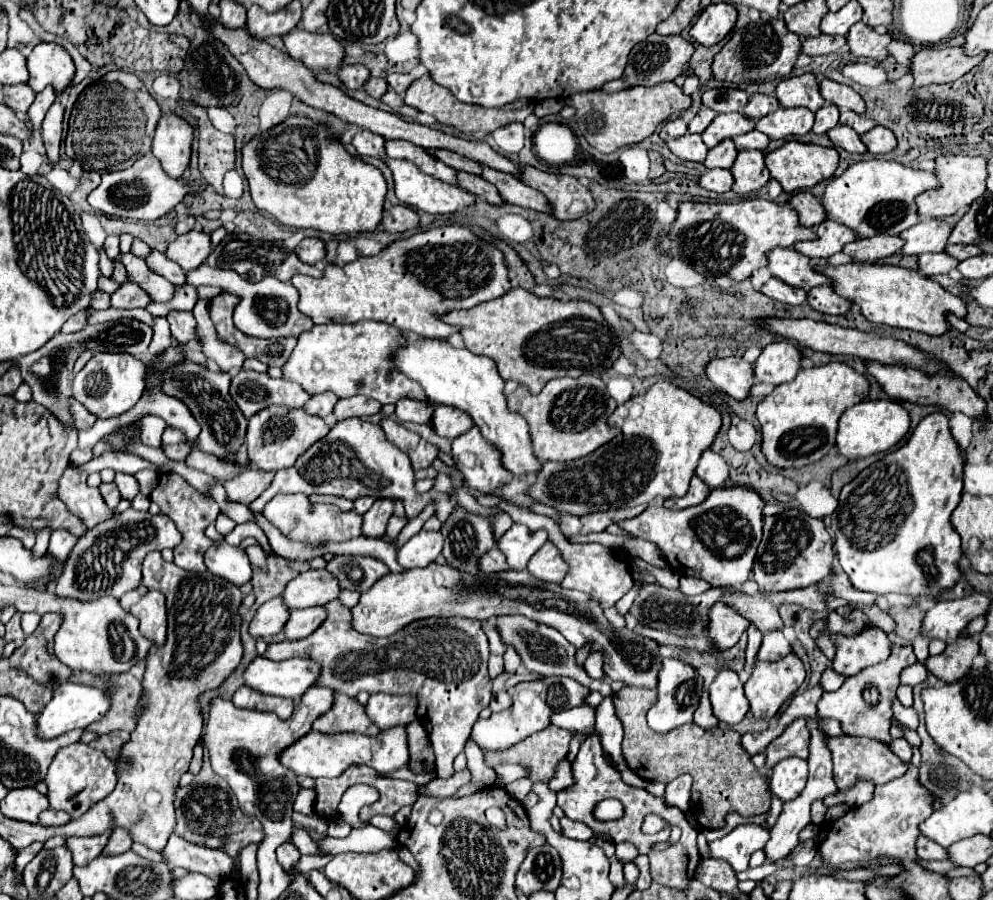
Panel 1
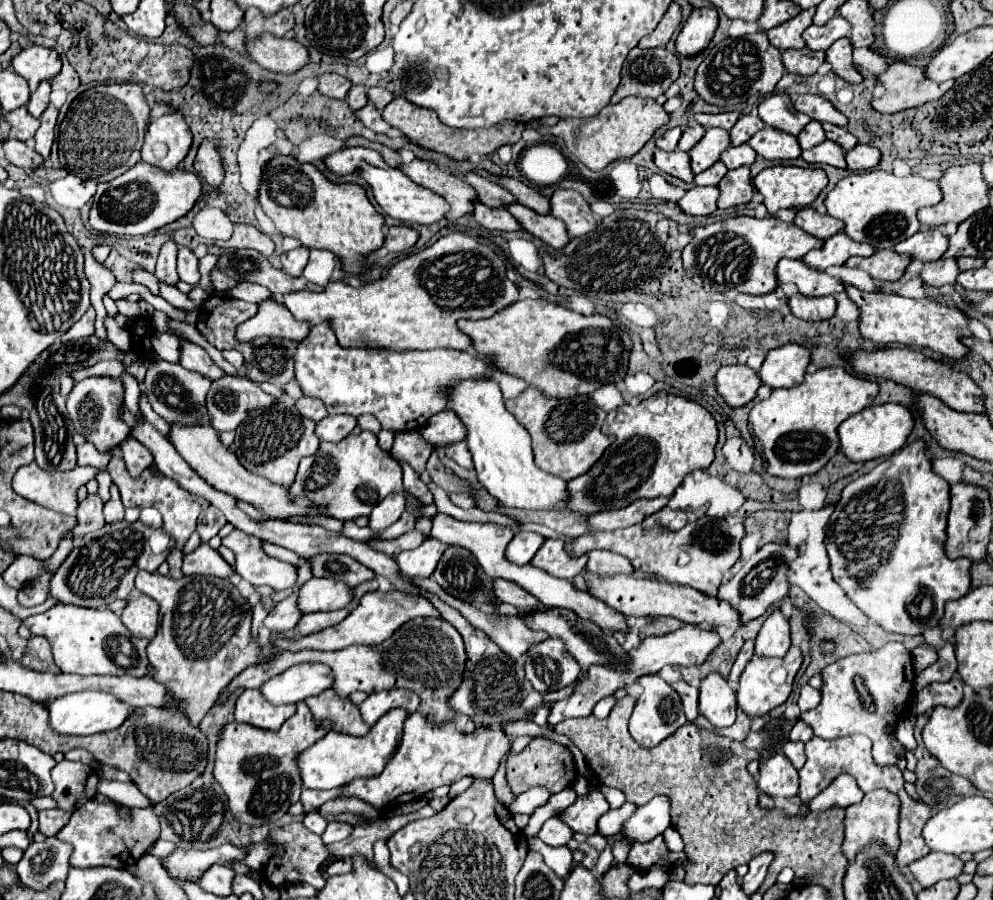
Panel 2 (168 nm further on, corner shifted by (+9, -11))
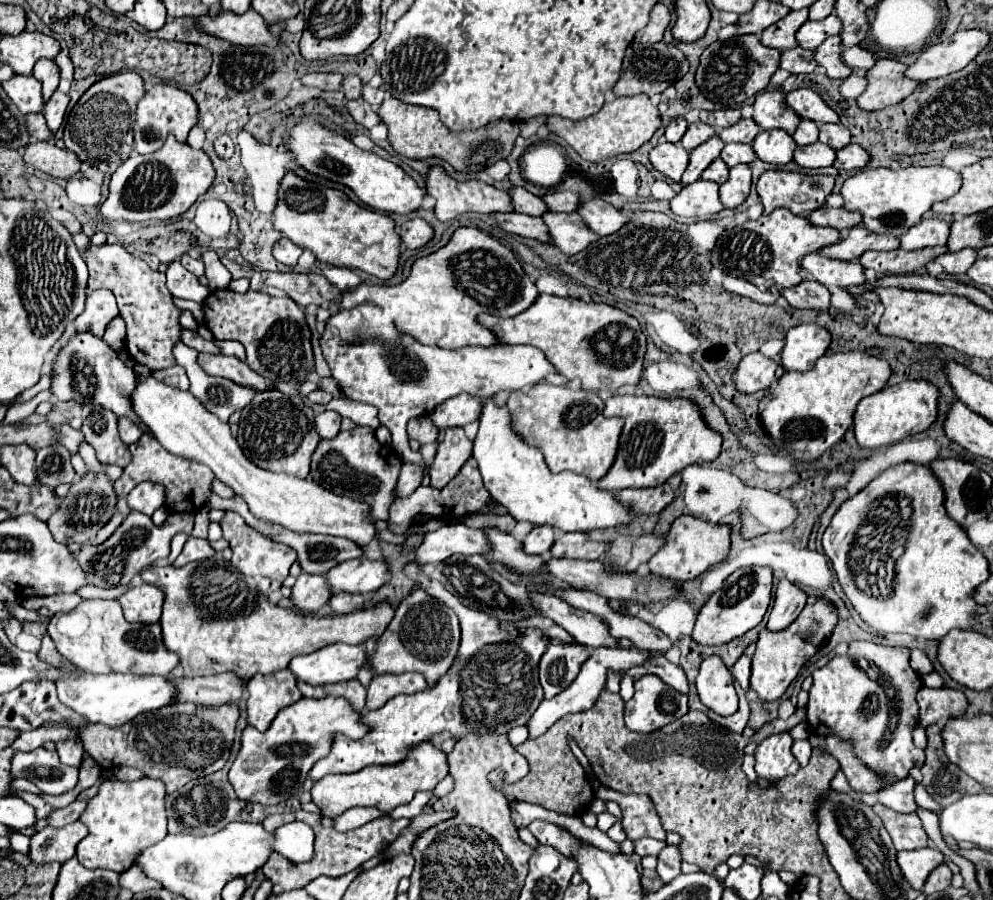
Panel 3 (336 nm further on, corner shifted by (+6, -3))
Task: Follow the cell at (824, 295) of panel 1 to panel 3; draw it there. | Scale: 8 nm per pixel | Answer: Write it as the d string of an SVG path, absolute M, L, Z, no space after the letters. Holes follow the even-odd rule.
M799 282L797 286L785 288L783 298L793 308L811 308L811 310L829 310L829 290L819 282Z

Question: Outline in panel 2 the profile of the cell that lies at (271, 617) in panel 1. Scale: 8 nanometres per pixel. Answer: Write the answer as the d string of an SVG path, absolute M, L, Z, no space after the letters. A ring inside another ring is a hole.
M294 592L294 594L288 596L286 600L282 600L282 602L266 616L264 626L266 626L272 634L278 634L278 632L292 630L300 618L302 618L302 612L300 612L300 608L296 606L296 592Z

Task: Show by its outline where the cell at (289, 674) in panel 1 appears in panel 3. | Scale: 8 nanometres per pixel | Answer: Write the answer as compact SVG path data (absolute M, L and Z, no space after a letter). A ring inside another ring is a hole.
M335 644L309 656L297 656L289 664L289 670L297 680L303 680L311 686L325 686L353 680L363 662L365 662L363 646Z

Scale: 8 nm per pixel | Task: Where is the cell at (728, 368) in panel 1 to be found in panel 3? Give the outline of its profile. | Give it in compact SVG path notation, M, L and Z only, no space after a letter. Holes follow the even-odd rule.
M755 352L755 354L747 354L745 358L741 358L741 362L735 368L733 380L739 392L751 394L751 392L769 388L771 382L777 382L783 374L785 370L777 362Z

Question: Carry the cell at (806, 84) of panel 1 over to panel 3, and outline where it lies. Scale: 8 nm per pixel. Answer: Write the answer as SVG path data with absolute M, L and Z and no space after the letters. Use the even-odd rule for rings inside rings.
M781 90L759 92L753 102L753 120L765 130L781 128L781 130L793 134L795 128L799 126L801 118L797 118L795 110L791 110L787 106L785 96L787 94Z

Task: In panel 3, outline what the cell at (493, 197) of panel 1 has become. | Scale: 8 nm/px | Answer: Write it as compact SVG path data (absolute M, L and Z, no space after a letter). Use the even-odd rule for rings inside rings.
M497 212L491 216L507 232L535 238L539 242L549 242L549 230L541 222L539 216L529 216L529 214L521 214L521 212Z

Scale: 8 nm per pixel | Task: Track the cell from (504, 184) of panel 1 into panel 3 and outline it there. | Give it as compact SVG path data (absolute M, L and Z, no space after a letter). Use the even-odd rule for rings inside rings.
M545 212L541 218L551 232L551 242L567 256L587 248L591 242L599 238L591 230L587 230L585 222L579 218L577 212L571 214Z

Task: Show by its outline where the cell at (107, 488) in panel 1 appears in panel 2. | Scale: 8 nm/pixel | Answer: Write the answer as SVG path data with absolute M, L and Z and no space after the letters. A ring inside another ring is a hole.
M88 494L86 500L82 500L78 504L76 510L76 526L72 532L64 534L64 538L72 538L72 540L80 540L84 538L84 534L96 532L104 526L104 516L102 516L102 500L98 494Z

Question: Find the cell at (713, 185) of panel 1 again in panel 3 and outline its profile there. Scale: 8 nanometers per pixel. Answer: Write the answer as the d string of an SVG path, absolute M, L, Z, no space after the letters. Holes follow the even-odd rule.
M697 180L683 186L683 190L671 200L671 210L677 216L709 216L717 214L723 204L717 194L719 186L715 182Z

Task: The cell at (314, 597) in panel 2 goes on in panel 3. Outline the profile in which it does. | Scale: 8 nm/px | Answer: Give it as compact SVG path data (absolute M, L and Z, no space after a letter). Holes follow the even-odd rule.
M365 556L343 562L327 572L329 590L333 594L337 592L375 592L379 586L383 586L389 580L389 568L385 560L371 562Z

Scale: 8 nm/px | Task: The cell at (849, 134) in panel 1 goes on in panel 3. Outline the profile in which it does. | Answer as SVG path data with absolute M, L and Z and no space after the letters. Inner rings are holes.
M813 142L807 146L799 146L795 150L795 162L803 168L821 168L821 166L833 166L837 156L837 150L831 150L831 146L823 142Z

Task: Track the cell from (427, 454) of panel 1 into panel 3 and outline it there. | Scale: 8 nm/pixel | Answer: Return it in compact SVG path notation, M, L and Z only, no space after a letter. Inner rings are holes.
M429 416L411 418L411 422L407 424L407 434L411 440L417 440L419 444L433 444L439 438L439 430L435 428Z

